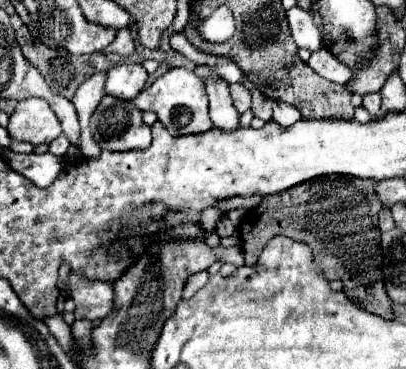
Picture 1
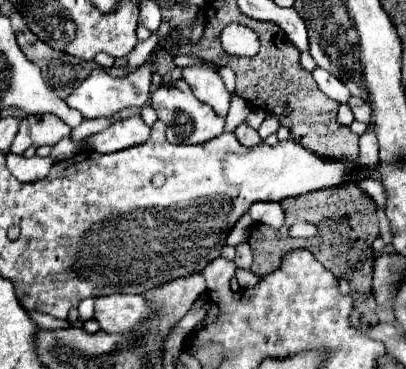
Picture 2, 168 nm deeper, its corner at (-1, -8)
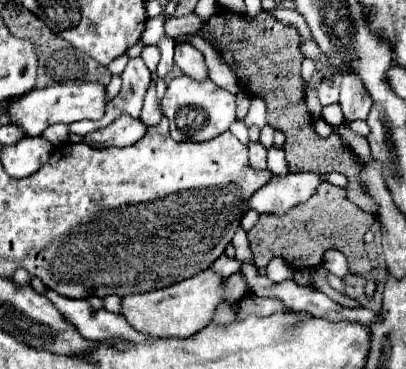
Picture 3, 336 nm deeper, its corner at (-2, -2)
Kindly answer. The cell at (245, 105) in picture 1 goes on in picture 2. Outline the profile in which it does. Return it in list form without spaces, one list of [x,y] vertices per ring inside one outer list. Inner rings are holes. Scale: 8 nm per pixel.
[[[240,124],[240,126],[236,126],[234,134],[236,134],[236,138],[238,138],[244,146],[256,146],[256,144],[260,142],[258,132],[256,132],[254,128],[250,128],[248,124]]]

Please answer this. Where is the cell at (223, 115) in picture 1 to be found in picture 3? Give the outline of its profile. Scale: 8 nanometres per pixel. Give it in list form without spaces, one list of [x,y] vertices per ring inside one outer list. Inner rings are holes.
[[[177,44],[175,46],[175,64],[191,78],[203,80],[207,78],[207,64],[203,54],[193,48],[191,44]]]

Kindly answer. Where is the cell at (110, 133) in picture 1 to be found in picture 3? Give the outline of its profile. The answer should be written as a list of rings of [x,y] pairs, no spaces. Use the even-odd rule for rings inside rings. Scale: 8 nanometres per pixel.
[[[121,114],[107,128],[87,134],[85,142],[89,146],[93,144],[95,148],[109,148],[109,146],[125,148],[125,146],[133,146],[137,140],[141,140],[145,130],[147,130],[147,126],[141,120],[131,118],[129,114]]]

